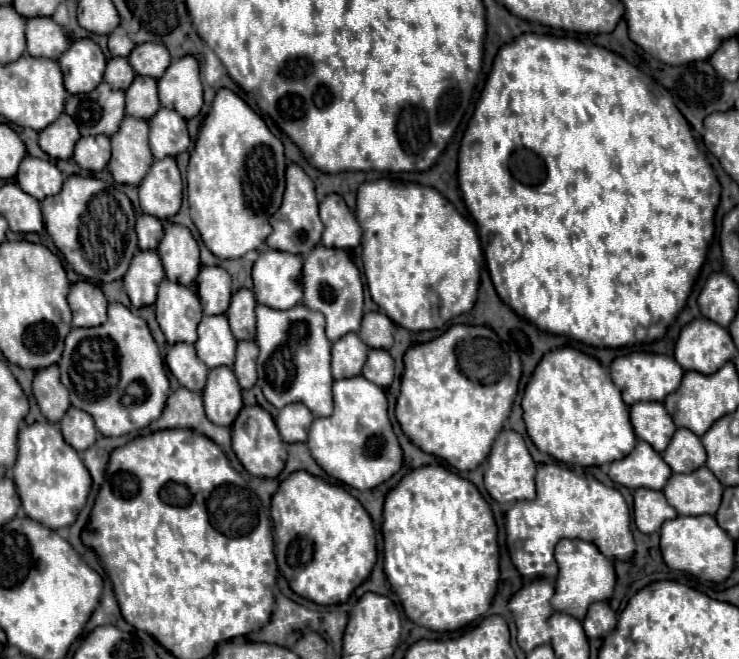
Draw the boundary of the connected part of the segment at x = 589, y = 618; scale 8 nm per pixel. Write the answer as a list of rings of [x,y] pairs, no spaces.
[[[594,602],[594,606],[590,606],[586,618],[582,620],[582,626],[584,626],[588,638],[606,636],[616,626],[616,614],[608,606],[608,602]]]

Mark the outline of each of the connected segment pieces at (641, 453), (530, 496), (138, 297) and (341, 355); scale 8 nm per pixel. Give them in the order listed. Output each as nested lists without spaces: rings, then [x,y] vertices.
[[[640,440],[626,458],[610,464],[608,476],[612,478],[612,482],[622,484],[630,490],[640,486],[662,490],[672,476],[672,470],[648,442]]]
[[[502,430],[494,440],[490,456],[486,460],[484,486],[488,494],[500,504],[508,504],[516,500],[534,500],[536,498],[534,474],[536,474],[536,464],[524,444],[524,438],[514,430]]]
[[[140,250],[124,274],[124,290],[132,302],[132,306],[142,308],[156,302],[158,284],[164,278],[162,260],[154,250]]]
[[[350,332],[332,344],[332,376],[352,378],[358,376],[366,362],[368,346],[358,338],[358,334]]]

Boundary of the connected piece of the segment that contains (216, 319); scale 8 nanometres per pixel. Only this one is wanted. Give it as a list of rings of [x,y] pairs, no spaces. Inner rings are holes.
[[[224,314],[202,316],[202,322],[198,324],[198,340],[194,346],[196,346],[198,358],[208,368],[234,364],[236,338],[232,336],[232,330]]]

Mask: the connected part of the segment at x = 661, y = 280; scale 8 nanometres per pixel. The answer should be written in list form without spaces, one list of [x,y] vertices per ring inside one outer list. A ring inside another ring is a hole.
[[[528,34],[524,38],[526,40],[520,44],[508,44],[498,50],[486,86],[464,132],[458,160],[462,200],[476,222],[494,288],[518,316],[534,322],[544,332],[568,336],[596,348],[622,348],[626,344],[652,342],[664,336],[666,328],[684,308],[694,278],[704,264],[708,244],[714,236],[714,212],[720,202],[722,186],[706,156],[700,152],[690,124],[674,106],[672,94],[664,86],[658,90],[654,80],[606,48],[588,48],[576,40],[558,36],[534,38]]]

